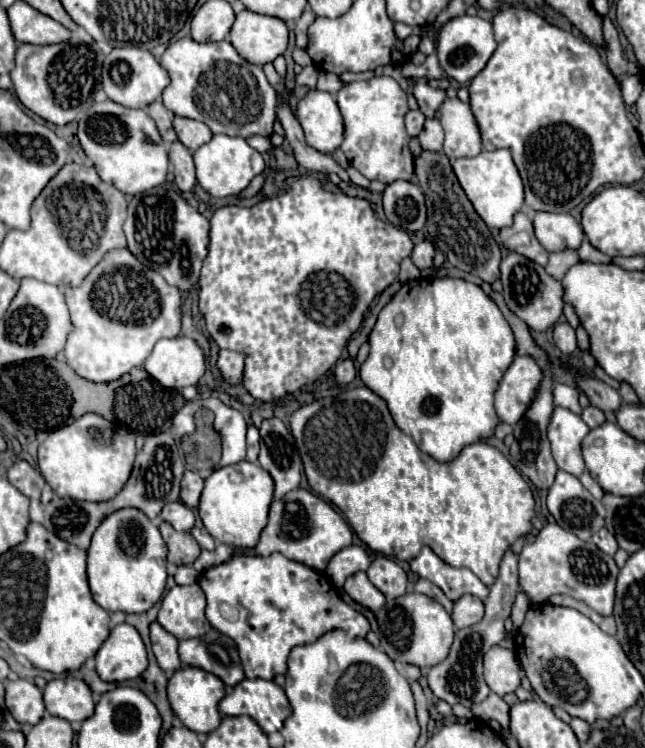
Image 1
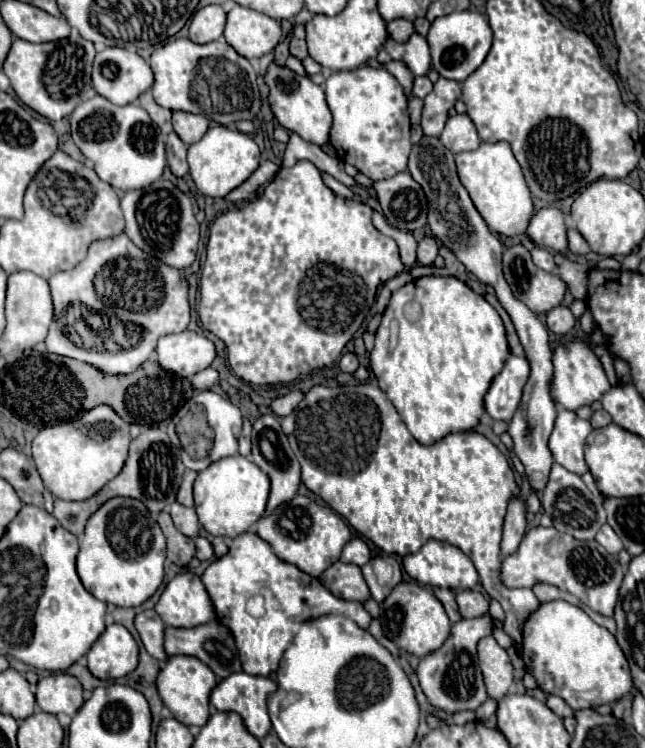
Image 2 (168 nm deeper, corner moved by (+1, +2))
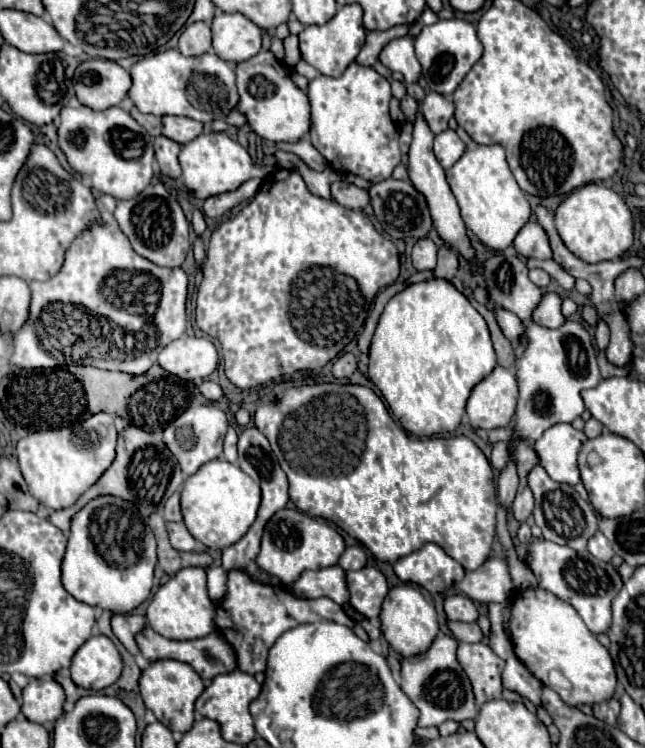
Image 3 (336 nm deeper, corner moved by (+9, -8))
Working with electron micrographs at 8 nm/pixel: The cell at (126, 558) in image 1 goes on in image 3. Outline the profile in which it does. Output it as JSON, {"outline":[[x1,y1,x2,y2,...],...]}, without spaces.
{"outline":[[99,496,79,510,71,522,61,578,65,590,79,602,127,614,151,594,156,564,155,536,143,522,139,510,127,500]]}

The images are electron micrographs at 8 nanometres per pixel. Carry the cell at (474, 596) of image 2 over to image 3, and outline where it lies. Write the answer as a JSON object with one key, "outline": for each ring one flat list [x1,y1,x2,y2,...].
{"outline":[[449,594,445,600,445,614,449,620,461,622,477,622,479,610,475,602,463,594]]}

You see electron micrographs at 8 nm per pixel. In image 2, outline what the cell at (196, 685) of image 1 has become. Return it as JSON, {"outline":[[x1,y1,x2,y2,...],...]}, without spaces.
{"outline":[[171,656,157,676,157,692,163,704,171,710,173,718,185,726,203,726,209,720,209,694,215,684,217,678,211,668,195,660,195,656]]}

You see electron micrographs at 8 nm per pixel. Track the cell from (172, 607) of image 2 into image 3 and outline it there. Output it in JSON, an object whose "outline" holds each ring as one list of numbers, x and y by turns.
{"outline":[[189,566,179,570,167,584,163,584,155,592,147,608,149,626,161,636,171,640,193,640,211,634,215,630,213,616,215,616,215,606,207,594,207,576,205,570,199,566]]}

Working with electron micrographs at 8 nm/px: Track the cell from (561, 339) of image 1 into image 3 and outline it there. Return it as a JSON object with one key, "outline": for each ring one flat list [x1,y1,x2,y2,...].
{"outline":[[545,294,541,304,535,308,533,322,543,328,559,328,565,318,561,314,561,298,557,294]]}

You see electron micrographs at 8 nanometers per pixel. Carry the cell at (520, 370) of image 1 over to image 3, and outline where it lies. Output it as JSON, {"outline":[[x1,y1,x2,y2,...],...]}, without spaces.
{"outline":[[495,366,495,370,483,378,467,400,467,416,473,428,501,428,509,426,515,416,517,404,517,376,513,370]]}

